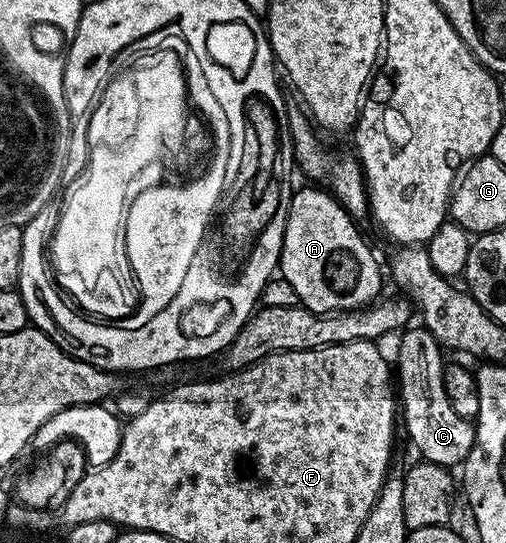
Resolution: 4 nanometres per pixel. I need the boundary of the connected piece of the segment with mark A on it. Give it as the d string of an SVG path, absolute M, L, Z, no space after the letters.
M309 187L313 188L301 188L292 193L289 201L280 275L291 282L300 307L311 312L352 312L374 303L382 295L383 268L377 265L368 242L361 237L358 221L324 187Z

